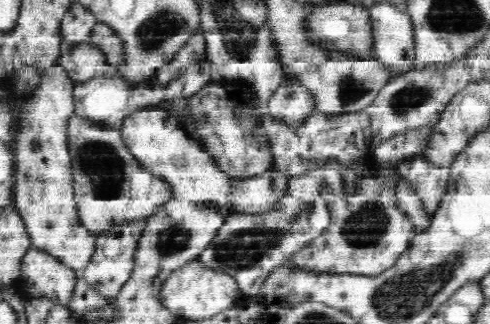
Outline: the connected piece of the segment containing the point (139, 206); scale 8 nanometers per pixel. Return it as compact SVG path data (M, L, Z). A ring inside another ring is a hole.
M73 115L68 120L68 139L74 176L76 212L82 224L93 232L109 230L115 224L127 221L141 222L152 216L172 196L170 186L145 169L124 143L122 132L111 125L94 123Z

